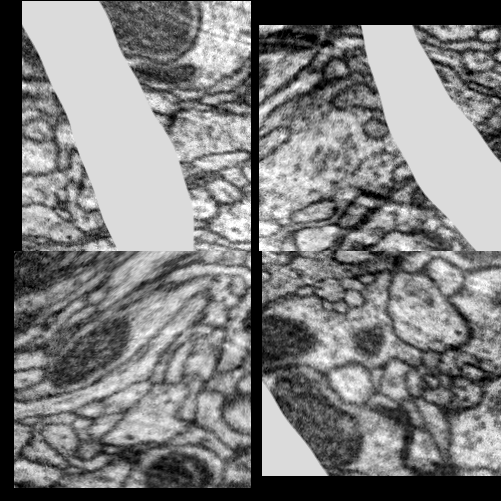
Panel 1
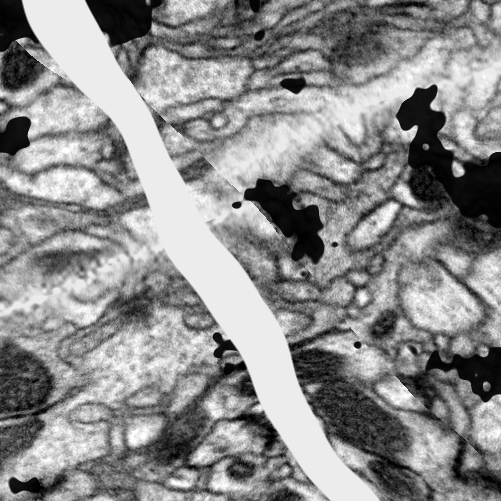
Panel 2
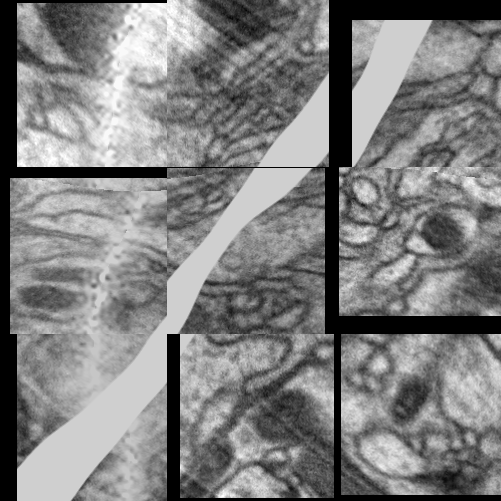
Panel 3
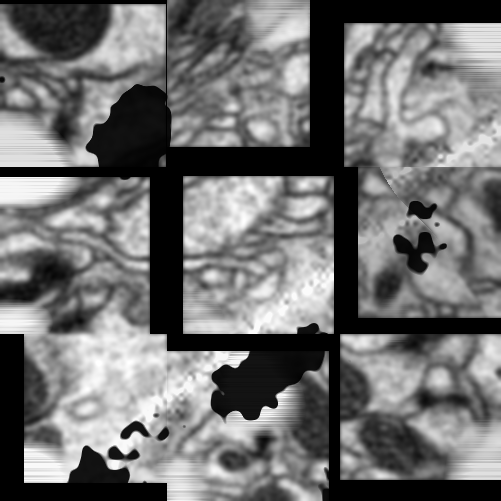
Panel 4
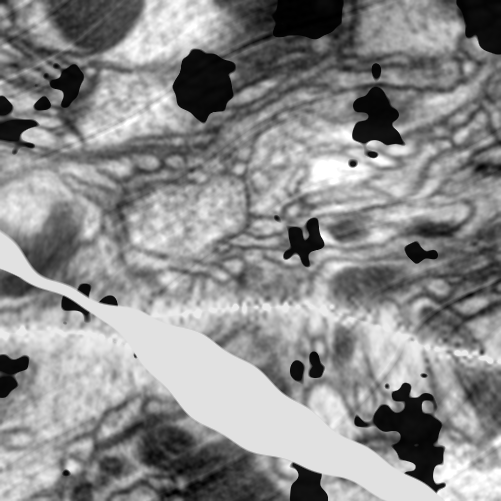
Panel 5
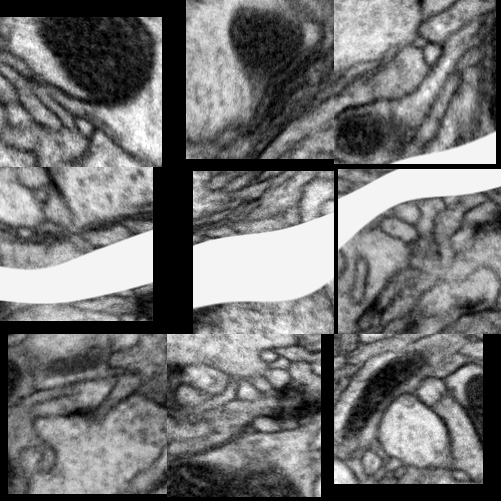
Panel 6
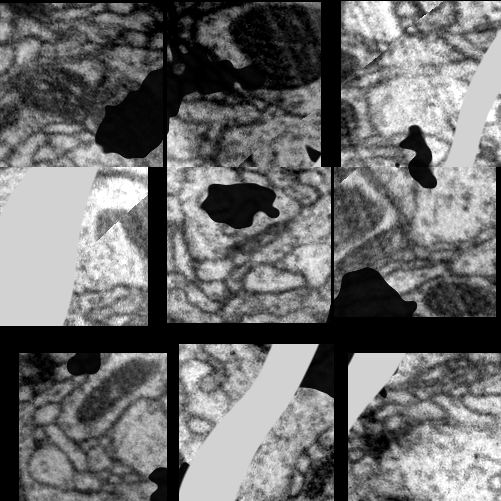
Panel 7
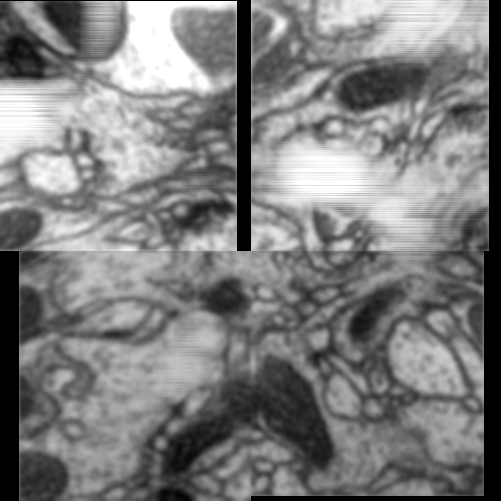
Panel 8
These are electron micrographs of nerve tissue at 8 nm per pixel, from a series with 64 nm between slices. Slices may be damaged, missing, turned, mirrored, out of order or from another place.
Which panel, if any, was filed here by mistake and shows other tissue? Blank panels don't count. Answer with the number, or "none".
none

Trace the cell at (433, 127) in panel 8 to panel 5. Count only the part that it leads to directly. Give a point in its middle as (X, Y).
(497, 156)

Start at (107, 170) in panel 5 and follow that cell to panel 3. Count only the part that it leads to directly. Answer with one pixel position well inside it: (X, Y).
(168, 219)

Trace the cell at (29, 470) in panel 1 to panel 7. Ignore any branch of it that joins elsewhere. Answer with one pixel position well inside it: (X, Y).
(214, 270)

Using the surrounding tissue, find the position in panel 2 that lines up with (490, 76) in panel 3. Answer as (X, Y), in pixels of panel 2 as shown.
(484, 2)

